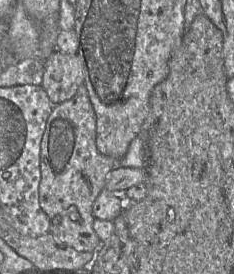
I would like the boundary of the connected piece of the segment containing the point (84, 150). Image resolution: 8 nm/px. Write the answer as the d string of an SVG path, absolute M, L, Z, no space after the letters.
M82 84L71 99L53 106L41 140L39 203L50 219L50 233L57 240L78 252L97 251L102 242L93 229L95 218L92 207L105 188L108 175L117 166L118 162L114 158L102 155L97 150L96 115L86 86Z

